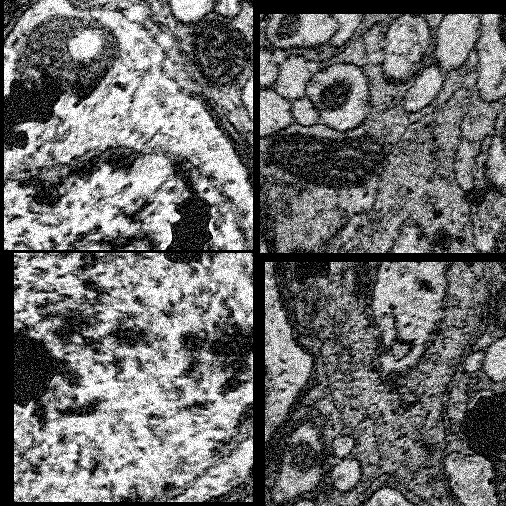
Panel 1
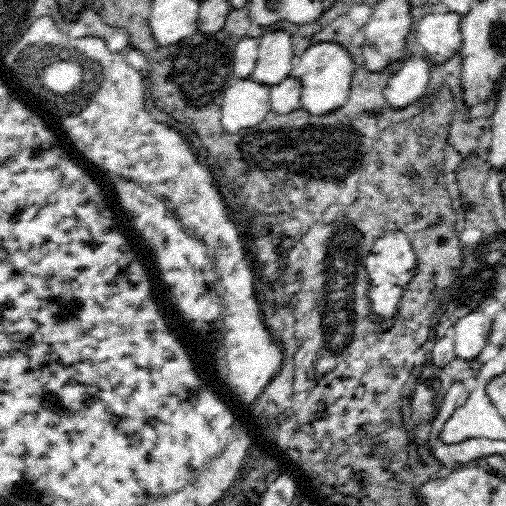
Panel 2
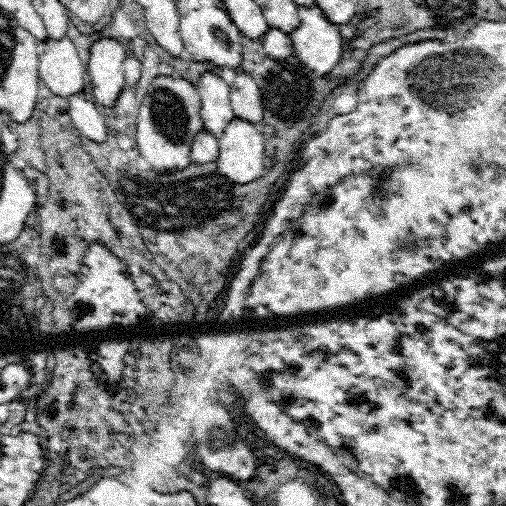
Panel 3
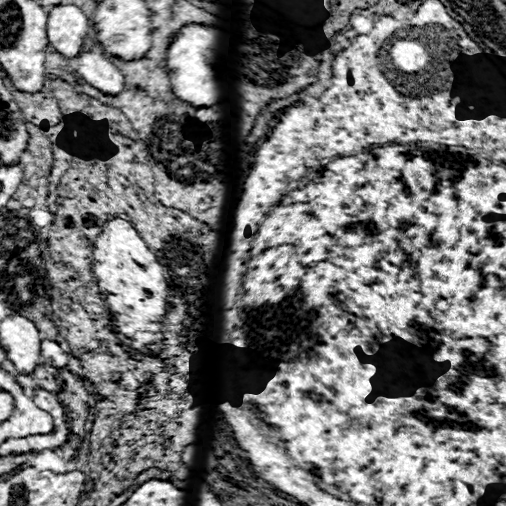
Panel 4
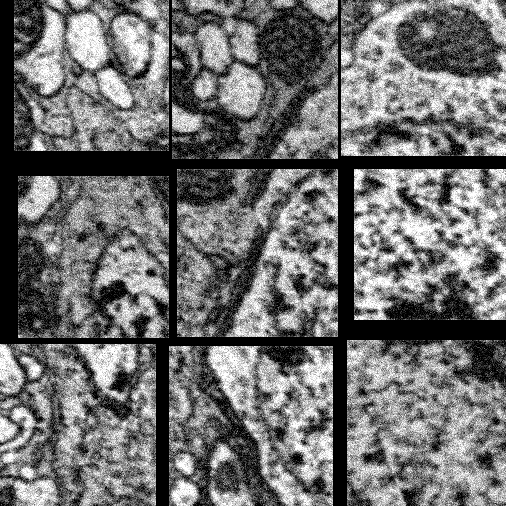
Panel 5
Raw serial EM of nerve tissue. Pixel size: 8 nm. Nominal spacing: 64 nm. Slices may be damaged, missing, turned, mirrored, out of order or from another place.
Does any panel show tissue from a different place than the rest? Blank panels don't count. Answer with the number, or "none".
none

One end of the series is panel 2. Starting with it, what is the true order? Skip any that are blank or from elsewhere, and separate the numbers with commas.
2, 4, 1, 5, 3

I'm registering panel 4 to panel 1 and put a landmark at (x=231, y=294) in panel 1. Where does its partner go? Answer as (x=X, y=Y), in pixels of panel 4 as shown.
(x=271, y=275)

